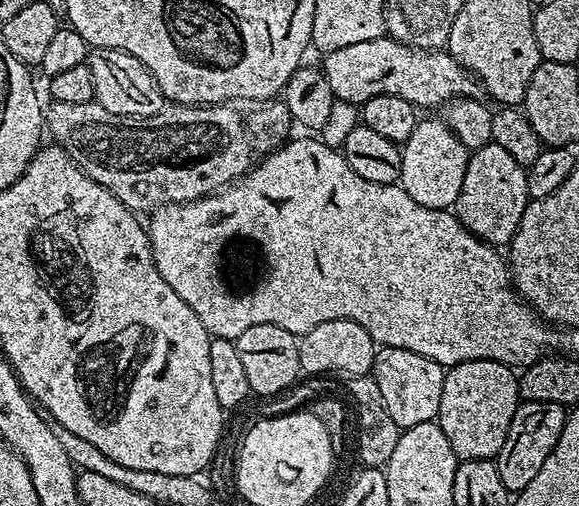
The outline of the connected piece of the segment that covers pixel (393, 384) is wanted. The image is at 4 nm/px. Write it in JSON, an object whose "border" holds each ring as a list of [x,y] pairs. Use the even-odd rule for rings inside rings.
{"border":[[[382,346],[375,351],[372,375],[376,386],[380,386],[384,406],[388,406],[388,414],[398,428],[405,430],[412,426],[420,426],[420,422],[437,421],[440,394],[444,394],[444,378],[446,377],[446,369],[437,360],[424,358],[424,354],[416,354],[412,350],[400,350],[397,346]]]}

